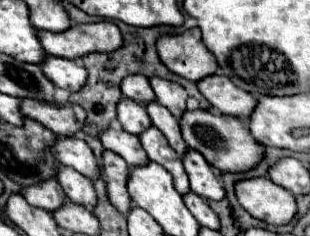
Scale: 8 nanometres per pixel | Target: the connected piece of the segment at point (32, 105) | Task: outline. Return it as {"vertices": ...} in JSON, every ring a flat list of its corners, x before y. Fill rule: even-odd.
{"vertices":[[21,98,19,108,25,116,41,122,57,136,73,136,77,130,83,128,85,122,85,110,79,104,71,102,67,102,67,106,65,104,57,106,37,98]]}

